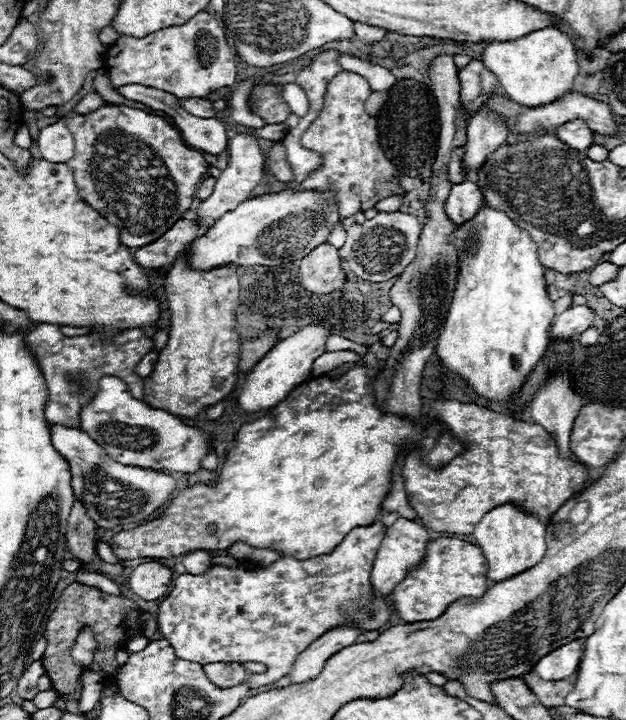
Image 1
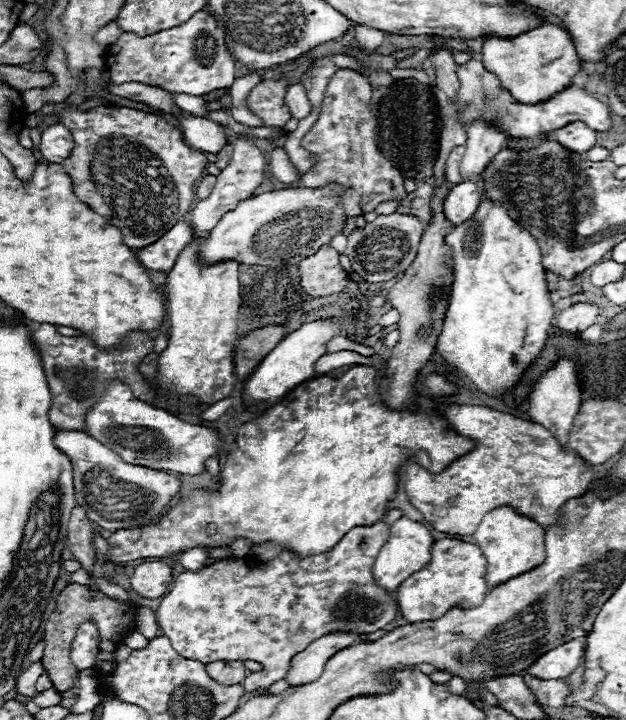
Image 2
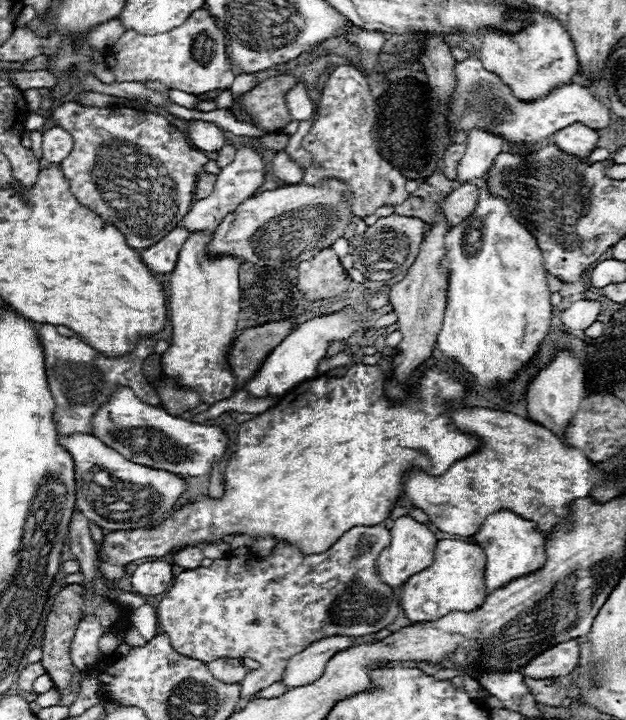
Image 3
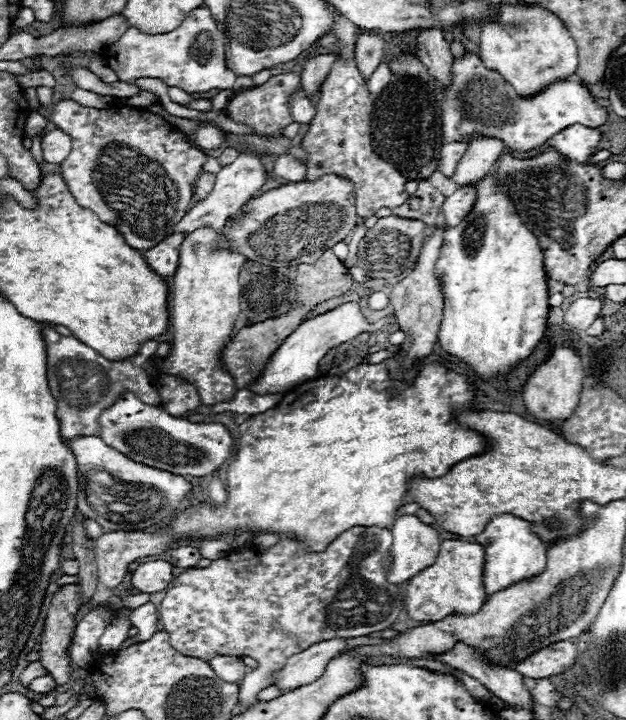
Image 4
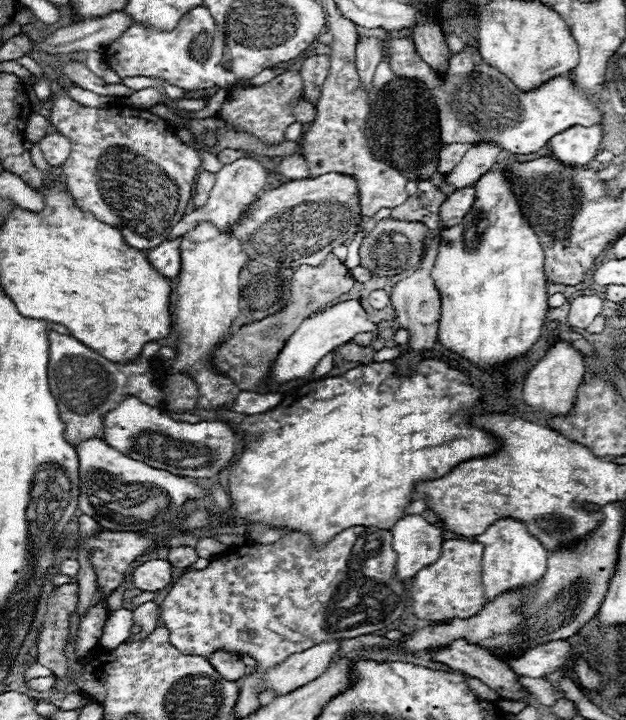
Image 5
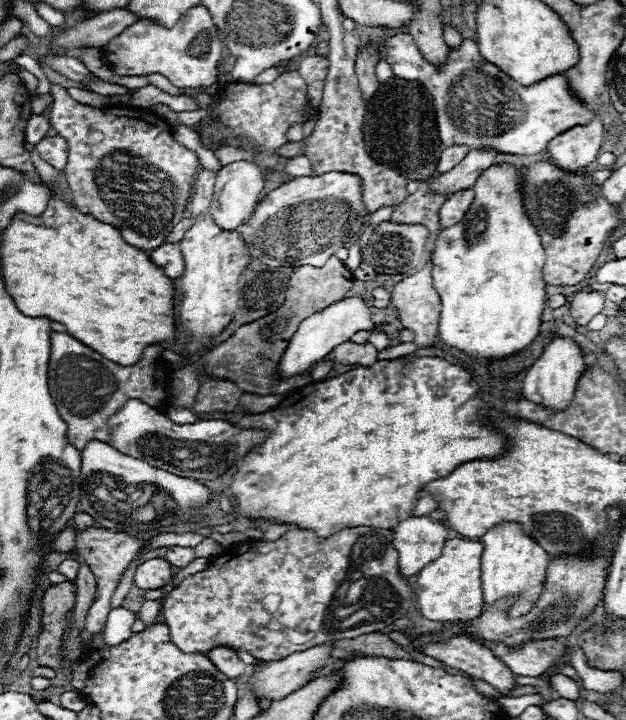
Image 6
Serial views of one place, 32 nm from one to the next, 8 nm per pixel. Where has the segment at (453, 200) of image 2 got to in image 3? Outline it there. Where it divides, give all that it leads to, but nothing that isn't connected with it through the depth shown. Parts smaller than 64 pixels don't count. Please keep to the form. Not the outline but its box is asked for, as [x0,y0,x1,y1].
[442,182,478,226]

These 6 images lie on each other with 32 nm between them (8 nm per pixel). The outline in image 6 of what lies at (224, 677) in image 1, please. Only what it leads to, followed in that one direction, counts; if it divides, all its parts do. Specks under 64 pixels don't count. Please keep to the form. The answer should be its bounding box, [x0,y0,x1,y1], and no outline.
[208,646,246,678]

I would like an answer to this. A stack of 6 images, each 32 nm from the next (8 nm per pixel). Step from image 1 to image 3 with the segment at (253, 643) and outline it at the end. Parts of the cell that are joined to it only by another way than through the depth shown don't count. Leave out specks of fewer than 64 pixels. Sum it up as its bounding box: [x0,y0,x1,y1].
[158,526,402,702]

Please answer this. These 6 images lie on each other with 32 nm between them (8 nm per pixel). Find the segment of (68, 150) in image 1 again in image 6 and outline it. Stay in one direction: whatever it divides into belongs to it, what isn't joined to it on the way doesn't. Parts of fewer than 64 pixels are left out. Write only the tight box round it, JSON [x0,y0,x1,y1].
[34,136,68,170]

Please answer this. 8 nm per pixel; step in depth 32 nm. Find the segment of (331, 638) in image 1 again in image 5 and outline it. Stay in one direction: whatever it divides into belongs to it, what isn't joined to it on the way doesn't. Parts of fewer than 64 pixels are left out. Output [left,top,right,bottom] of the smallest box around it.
[262,642,338,698]

